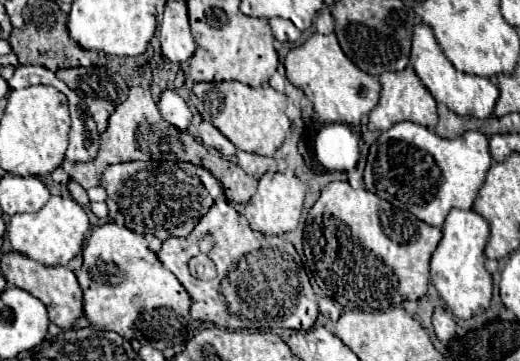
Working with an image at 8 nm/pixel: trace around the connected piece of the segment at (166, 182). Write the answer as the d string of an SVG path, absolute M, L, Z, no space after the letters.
M129 161L129 163L117 163L103 171L101 175L101 187L107 191L107 205L109 205L109 217L135 233L141 235L155 235L157 239L165 241L169 237L187 237L199 219L209 211L215 197L223 193L221 183L201 165L185 163L185 161Z

